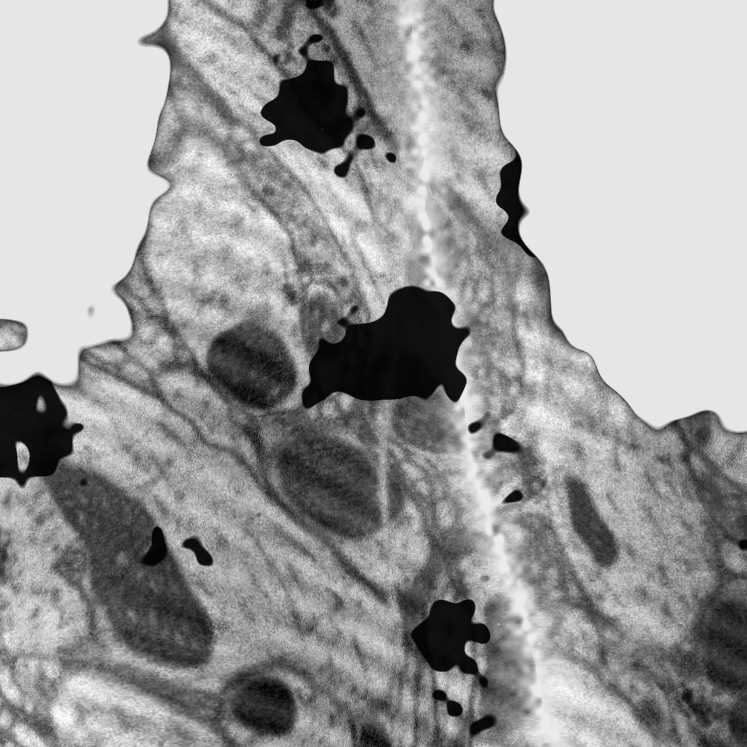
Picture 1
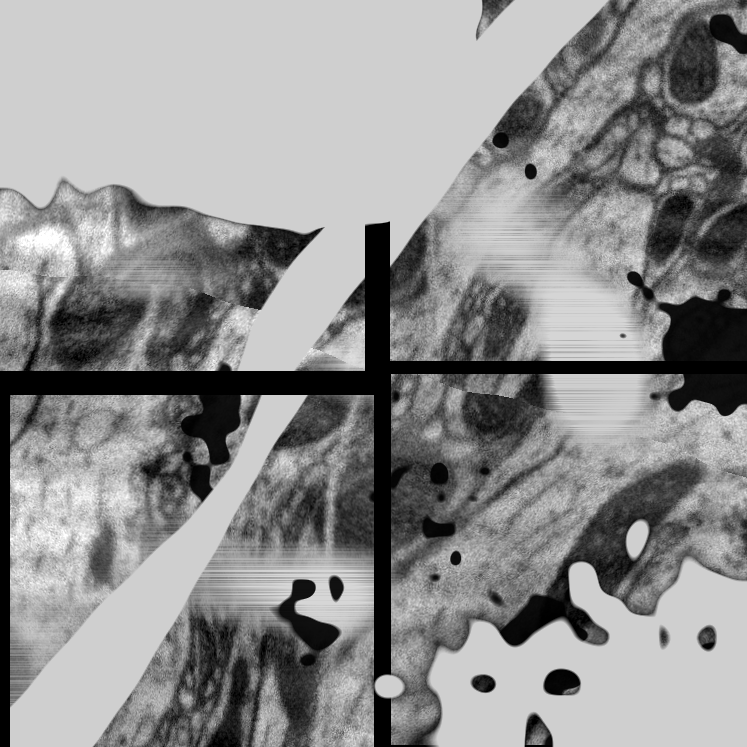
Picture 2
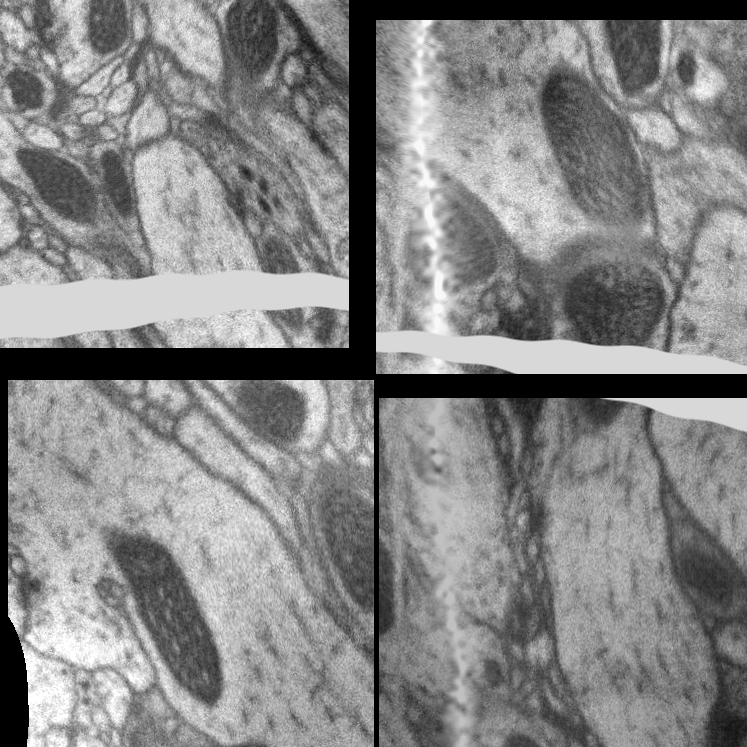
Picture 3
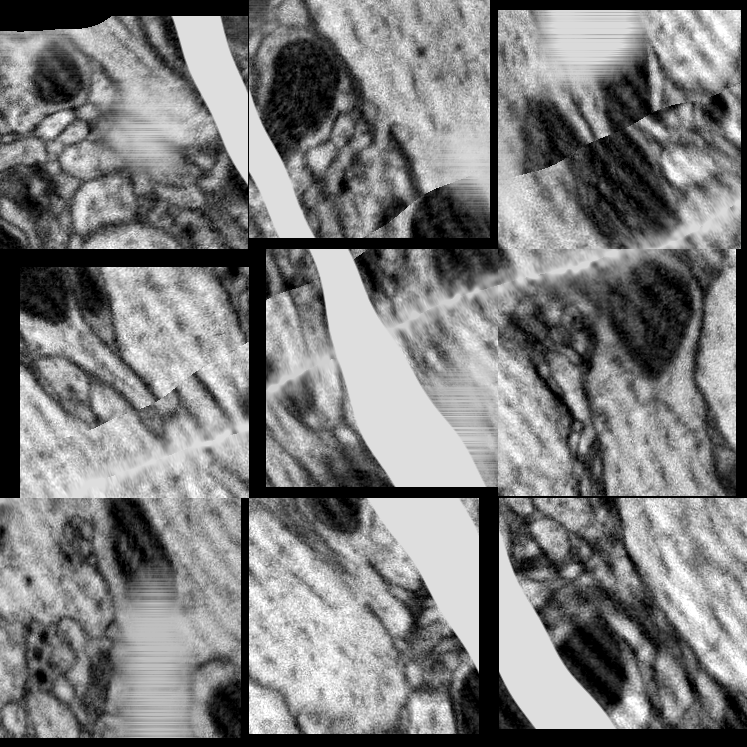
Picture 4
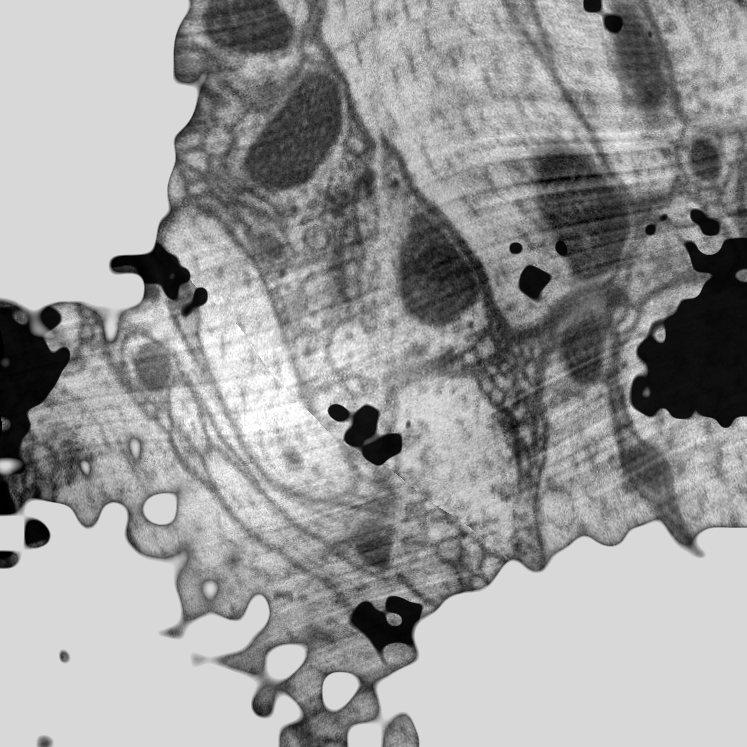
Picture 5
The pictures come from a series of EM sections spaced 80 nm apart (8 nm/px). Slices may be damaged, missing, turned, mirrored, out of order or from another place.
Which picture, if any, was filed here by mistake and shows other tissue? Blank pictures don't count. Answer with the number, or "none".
none

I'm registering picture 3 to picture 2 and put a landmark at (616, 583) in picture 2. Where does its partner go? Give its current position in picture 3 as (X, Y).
(159, 643)

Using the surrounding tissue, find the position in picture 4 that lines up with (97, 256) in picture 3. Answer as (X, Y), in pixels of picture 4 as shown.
(61, 348)

